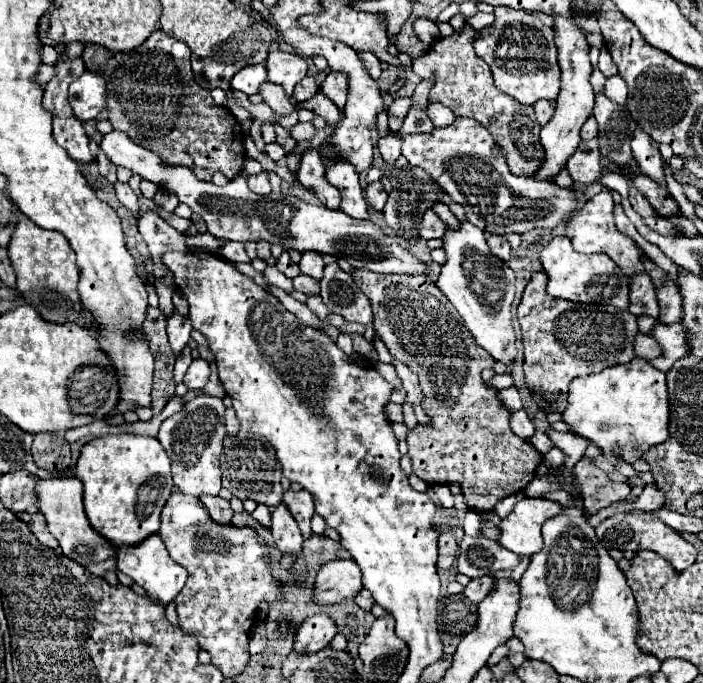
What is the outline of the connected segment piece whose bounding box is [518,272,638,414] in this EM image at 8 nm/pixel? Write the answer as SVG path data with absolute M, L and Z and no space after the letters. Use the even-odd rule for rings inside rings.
M532 274L518 306L518 322L524 342L524 376L532 400L542 412L564 412L568 406L568 384L586 374L626 364L634 358L634 338L638 332L636 316L600 304L576 304L552 298L546 292L546 274Z

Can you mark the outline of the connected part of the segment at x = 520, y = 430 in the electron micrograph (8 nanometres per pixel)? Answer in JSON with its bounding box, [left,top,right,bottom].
[510,409,534,440]

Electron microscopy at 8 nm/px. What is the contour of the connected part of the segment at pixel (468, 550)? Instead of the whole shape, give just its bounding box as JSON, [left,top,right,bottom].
[458,536,518,576]

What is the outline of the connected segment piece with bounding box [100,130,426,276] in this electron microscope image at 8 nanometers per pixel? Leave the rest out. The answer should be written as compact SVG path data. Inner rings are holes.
M112 130L104 136L100 148L106 156L116 164L132 170L140 178L154 182L158 188L164 188L178 196L180 202L188 204L192 212L204 218L208 232L222 240L268 240L270 244L280 244L284 250L304 252L318 252L330 254L334 258L346 258L354 268L364 268L382 274L424 274L426 266L414 258L408 250L400 248L392 236L386 236L376 224L370 220L354 220L342 210L328 210L324 206L308 204L298 200L290 192L270 192L268 196L256 196L248 184L248 174L240 174L236 180L228 182L226 186L216 186L212 182L198 180L188 166L182 164L168 164L160 160L158 154L134 144L124 132Z

